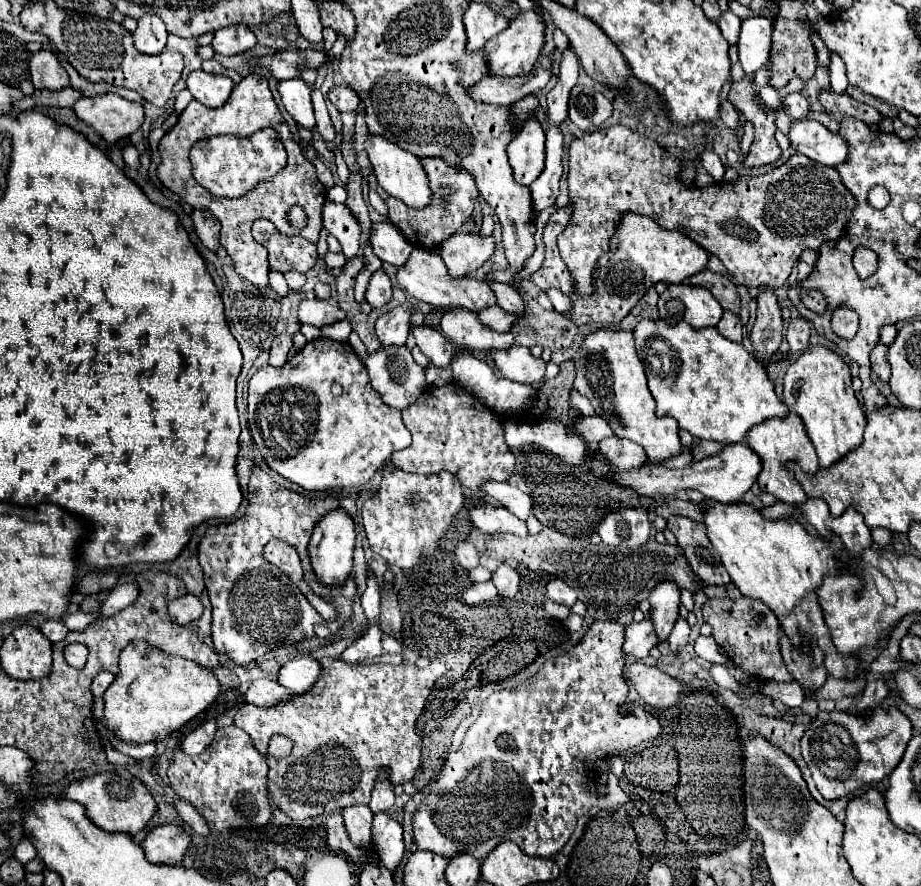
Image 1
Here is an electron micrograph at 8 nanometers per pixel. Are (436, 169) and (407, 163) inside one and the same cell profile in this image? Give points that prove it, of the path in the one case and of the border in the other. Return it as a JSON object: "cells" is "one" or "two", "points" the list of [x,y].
{"cells":"two","points":[[389,197],[397,198],[403,204],[414,209],[423,209],[429,206],[432,200],[432,188],[430,187],[430,182],[421,159]]}

